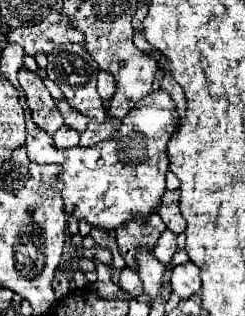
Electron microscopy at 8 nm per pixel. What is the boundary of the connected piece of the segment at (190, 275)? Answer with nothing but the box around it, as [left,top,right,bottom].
[172,261,202,299]

